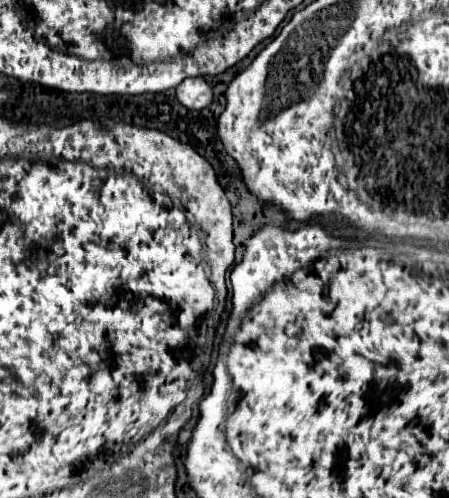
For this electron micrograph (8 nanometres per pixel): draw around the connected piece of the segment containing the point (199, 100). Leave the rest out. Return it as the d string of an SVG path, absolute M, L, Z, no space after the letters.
M202 76L184 78L184 82L180 82L176 88L176 98L180 100L182 106L190 110L206 108L212 102L212 96L214 96L212 86Z

